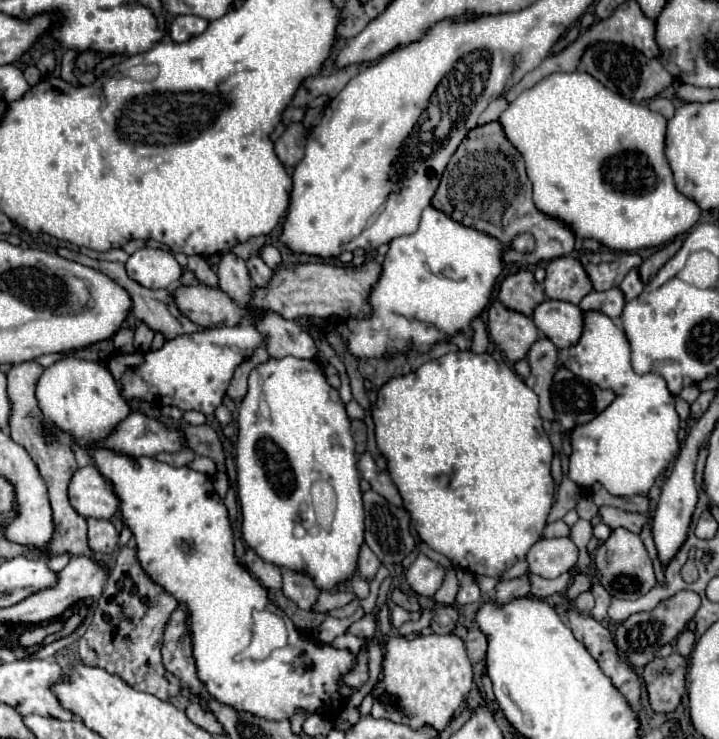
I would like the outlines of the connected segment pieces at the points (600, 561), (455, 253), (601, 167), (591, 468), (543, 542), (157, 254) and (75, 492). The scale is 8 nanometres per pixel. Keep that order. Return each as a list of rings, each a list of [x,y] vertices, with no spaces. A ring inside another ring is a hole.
[[[614,529],[610,539],[596,549],[594,565],[598,569],[598,581],[616,599],[638,599],[656,585],[654,567],[642,539],[626,529]]]
[[[426,207],[418,231],[406,235],[402,241],[406,241],[406,249],[404,245],[402,249],[392,249],[394,243],[390,243],[382,277],[372,291],[372,305],[376,307],[372,317],[366,321],[344,319],[342,323],[330,319],[328,323],[346,337],[348,349],[356,357],[382,357],[382,353],[402,353],[412,347],[418,351],[430,349],[444,337],[468,333],[470,321],[489,305],[494,281],[502,271],[502,245],[498,245],[494,237],[464,227],[434,207]],[[426,251],[430,263],[426,263]],[[434,267],[440,273],[434,271]]]
[[[574,71],[544,77],[508,105],[500,123],[510,143],[524,157],[536,207],[542,213],[550,213],[550,217],[562,217],[578,237],[596,239],[618,251],[638,251],[658,247],[690,231],[702,215],[702,209],[674,185],[670,165],[664,157],[666,119],[648,107],[612,93],[588,73]]]
[[[582,311],[584,317],[584,331],[578,339],[578,343],[558,349],[558,367],[564,367],[572,371],[574,375],[588,379],[596,383],[602,389],[614,391],[618,397],[602,411],[598,413],[592,421],[584,425],[576,425],[570,433],[570,443],[572,443],[572,453],[570,453],[570,465],[568,465],[568,479],[572,479],[578,489],[588,491],[594,483],[602,483],[604,489],[610,495],[616,497],[634,497],[634,495],[648,495],[648,491],[654,487],[656,479],[660,473],[674,461],[680,453],[680,417],[674,407],[674,395],[670,393],[666,381],[660,375],[636,375],[634,369],[630,367],[630,345],[620,327],[604,315],[602,311]]]
[[[570,537],[540,539],[528,553],[528,571],[548,579],[558,577],[574,567],[578,561],[578,547]]]
[[[150,247],[132,253],[126,261],[126,271],[130,279],[148,289],[166,289],[182,275],[182,267],[178,269],[178,261],[170,251]]]
[[[94,465],[78,469],[68,487],[70,505],[82,517],[110,519],[118,511],[118,497],[112,491],[112,485],[98,473]]]

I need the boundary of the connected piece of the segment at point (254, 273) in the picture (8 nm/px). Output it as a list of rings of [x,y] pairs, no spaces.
[[[252,255],[248,261],[246,261],[248,269],[250,269],[250,277],[254,281],[256,287],[260,289],[266,289],[266,285],[272,281],[274,277],[274,271],[264,263],[264,259],[260,255]]]

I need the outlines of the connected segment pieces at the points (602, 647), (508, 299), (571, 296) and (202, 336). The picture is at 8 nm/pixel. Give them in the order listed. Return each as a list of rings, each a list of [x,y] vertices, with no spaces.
[[[576,609],[568,611],[568,621],[574,637],[588,649],[588,653],[598,661],[602,673],[612,681],[612,685],[622,693],[626,703],[639,712],[640,679],[626,661],[616,653],[616,645],[606,627],[602,627],[592,617],[582,617]]]
[[[526,269],[506,275],[506,279],[500,285],[498,297],[508,309],[520,311],[524,315],[532,315],[534,307],[546,299],[534,275]]]
[[[558,257],[548,263],[544,281],[546,297],[578,305],[592,289],[592,281],[576,257]]]
[[[242,323],[236,327],[214,327],[214,329],[204,329],[200,333],[184,333],[178,335],[176,339],[166,339],[164,345],[160,349],[150,349],[142,355],[140,353],[116,353],[110,357],[110,361],[106,363],[108,371],[112,373],[112,377],[116,379],[120,393],[126,401],[132,401],[134,397],[146,403],[156,403],[156,405],[176,405],[182,411],[200,411],[204,415],[214,413],[214,409],[222,403],[222,395],[226,393],[226,387],[232,379],[232,373],[236,369],[236,365],[240,365],[258,345],[262,345],[262,335],[250,325],[250,323]]]

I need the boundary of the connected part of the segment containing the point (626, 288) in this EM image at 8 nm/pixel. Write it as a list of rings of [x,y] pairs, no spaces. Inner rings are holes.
[[[632,269],[632,271],[624,277],[624,281],[622,281],[620,289],[622,289],[622,293],[626,295],[626,301],[630,301],[630,299],[634,299],[636,295],[640,295],[640,293],[642,293],[644,283],[642,283],[642,279],[640,279],[638,269]]]

